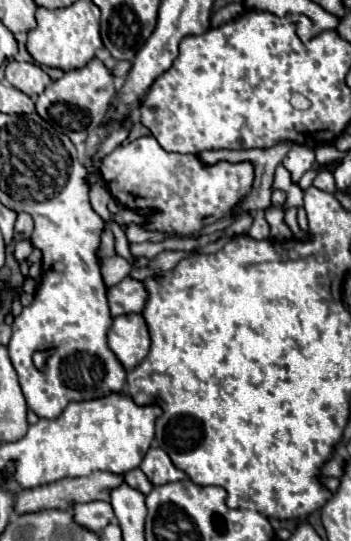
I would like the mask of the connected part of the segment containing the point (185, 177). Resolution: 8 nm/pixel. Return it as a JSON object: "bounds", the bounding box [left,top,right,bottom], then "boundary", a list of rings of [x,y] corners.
{"bounds":[101,135,255,237],"boundary":[[[153,135],[139,137],[129,145],[119,145],[113,153],[109,153],[103,159],[101,175],[113,199],[117,199],[123,207],[135,211],[137,215],[145,217],[145,223],[141,225],[143,229],[173,233],[177,237],[189,237],[193,233],[199,233],[205,225],[211,225],[217,219],[229,215],[251,191],[255,179],[253,163],[249,161],[241,161],[241,163],[217,161],[215,165],[207,165],[199,155],[191,155],[191,153],[181,155],[181,153],[165,151]]]}

